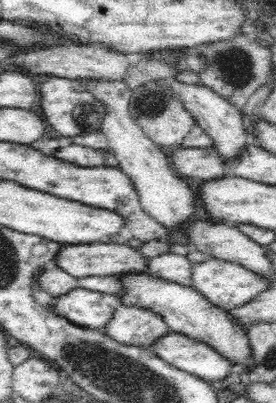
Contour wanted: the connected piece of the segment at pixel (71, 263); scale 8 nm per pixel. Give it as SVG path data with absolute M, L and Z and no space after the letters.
M114 243L64 245L54 259L74 278L148 272L150 258L144 258L137 249Z

